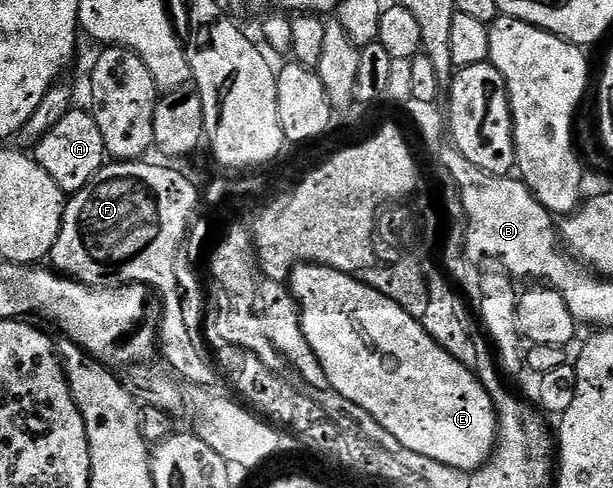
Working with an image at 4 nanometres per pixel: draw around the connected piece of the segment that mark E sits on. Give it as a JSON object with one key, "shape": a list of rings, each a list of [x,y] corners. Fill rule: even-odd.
{"shape":[[[303,262],[289,275],[287,283],[297,299],[301,331],[311,344],[311,352],[319,360],[330,381],[330,390],[358,405],[387,432],[395,436],[403,451],[419,453],[439,464],[476,472],[488,463],[497,448],[497,413],[487,388],[470,367],[448,354],[431,340],[418,319],[413,318],[395,300],[375,292],[360,277],[344,274],[330,266],[314,266]]]}

